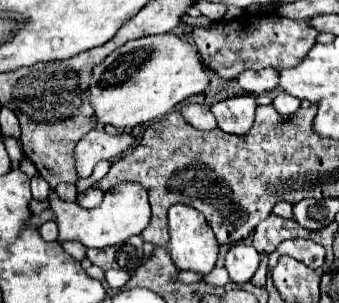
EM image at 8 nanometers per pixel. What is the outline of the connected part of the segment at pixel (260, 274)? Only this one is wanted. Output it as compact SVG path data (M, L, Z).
M261 254L261 262L259 262L259 268L255 272L255 276L251 278L251 284L253 286L265 286L265 280L267 280L267 260L269 260L269 254Z

